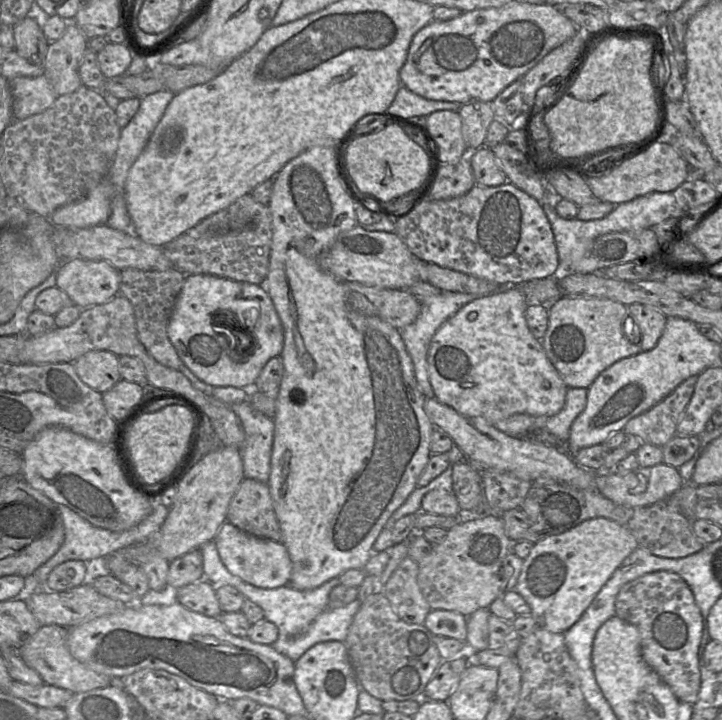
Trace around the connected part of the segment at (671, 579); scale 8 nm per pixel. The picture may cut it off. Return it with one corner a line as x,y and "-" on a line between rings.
669,571
645,574
620,589
615,601
615,614
638,629
641,655
646,664
670,687
680,702
695,704
701,686
699,647
703,619
685,580
680,575

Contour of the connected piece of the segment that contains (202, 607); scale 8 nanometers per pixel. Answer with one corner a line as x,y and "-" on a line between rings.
205,579
178,588
176,597
179,604
193,612
208,617
222,614
214,586

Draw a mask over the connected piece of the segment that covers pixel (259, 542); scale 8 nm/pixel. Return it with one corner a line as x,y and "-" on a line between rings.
229,521
222,524
213,541
227,570
243,581
266,589
289,584
292,562
282,542
253,536
240,530

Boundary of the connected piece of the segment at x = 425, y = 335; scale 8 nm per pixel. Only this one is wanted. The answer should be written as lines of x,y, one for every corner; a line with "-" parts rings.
442,291
429,303
421,303
422,308
415,321
403,328
398,328
406,349
412,359
418,387
426,397
435,397
428,377
428,350
436,330
459,309
478,297
481,296
461,292

